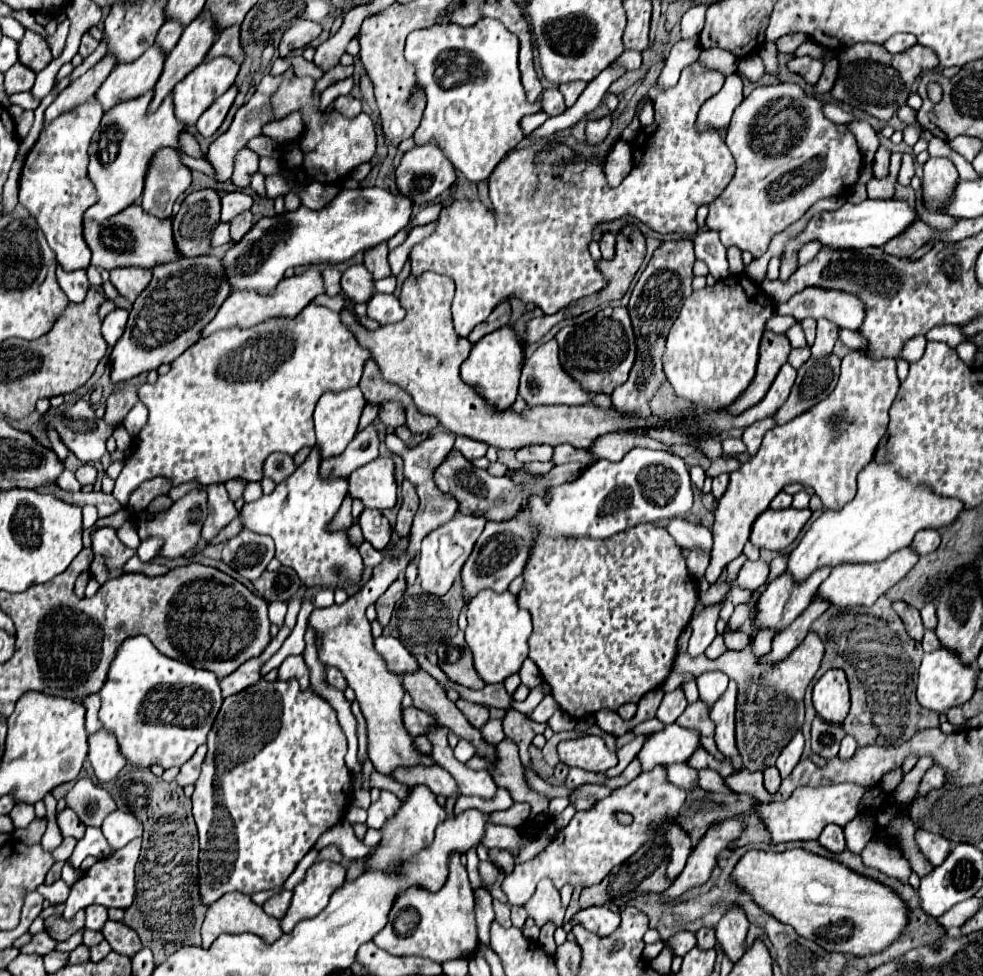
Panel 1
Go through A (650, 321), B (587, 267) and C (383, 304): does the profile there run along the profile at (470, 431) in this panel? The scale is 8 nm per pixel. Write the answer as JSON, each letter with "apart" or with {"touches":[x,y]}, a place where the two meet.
{"A":{"touches":[630,414]},"B":{"touches":[452,300]},"C":{"touches":[398,320]}}

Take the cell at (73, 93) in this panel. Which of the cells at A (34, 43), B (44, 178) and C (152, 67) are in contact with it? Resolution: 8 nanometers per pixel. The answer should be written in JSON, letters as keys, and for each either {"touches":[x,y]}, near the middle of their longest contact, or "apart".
{"A":"apart","B":{"touches":[67,111]},"C":{"touches":[104,80]}}

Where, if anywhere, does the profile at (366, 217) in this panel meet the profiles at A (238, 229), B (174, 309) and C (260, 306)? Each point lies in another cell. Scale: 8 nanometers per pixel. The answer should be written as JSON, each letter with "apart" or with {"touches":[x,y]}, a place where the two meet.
{"A":{"touches":[244,234]},"B":{"touches":[225,275]},"C":{"touches":[258,292]}}

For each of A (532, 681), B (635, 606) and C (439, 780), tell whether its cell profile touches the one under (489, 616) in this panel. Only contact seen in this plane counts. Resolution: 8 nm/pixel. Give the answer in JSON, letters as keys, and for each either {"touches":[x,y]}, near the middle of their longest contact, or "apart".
{"A":{"touches":[522,664]},"B":{"touches":[531,622]},"C":"apart"}

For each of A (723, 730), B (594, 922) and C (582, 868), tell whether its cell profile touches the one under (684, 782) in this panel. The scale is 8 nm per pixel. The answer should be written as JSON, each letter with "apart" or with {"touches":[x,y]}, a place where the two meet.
{"A":"apart","B":"apart","C":{"touches":[672,782]}}

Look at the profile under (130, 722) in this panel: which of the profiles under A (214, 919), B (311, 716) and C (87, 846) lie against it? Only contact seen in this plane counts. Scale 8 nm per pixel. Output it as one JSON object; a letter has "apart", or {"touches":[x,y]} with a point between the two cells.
{"A":"apart","B":{"touches":[214,720]},"C":"apart"}

